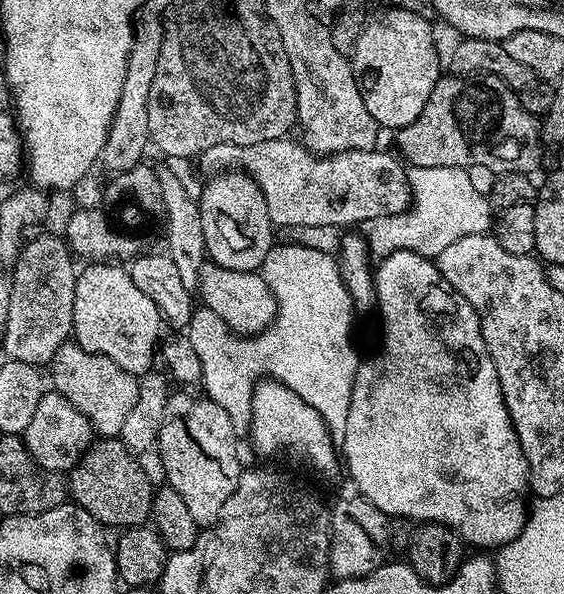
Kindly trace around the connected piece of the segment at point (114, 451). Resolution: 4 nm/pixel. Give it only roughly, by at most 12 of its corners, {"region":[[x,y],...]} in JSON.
{"region":[[120,437],[69,471],[69,498],[100,526],[142,526],[153,485]]}

